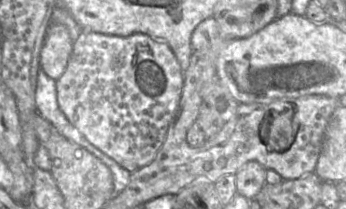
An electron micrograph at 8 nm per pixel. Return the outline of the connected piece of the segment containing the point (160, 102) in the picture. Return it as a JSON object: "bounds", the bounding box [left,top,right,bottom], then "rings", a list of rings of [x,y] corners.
{"bounds":[56,32,184,173],"rings":[[[82,32],[73,41],[64,73],[56,80],[59,108],[69,122],[93,146],[131,173],[155,159],[178,109],[183,85],[184,72],[169,45],[142,33],[120,37]]]}

